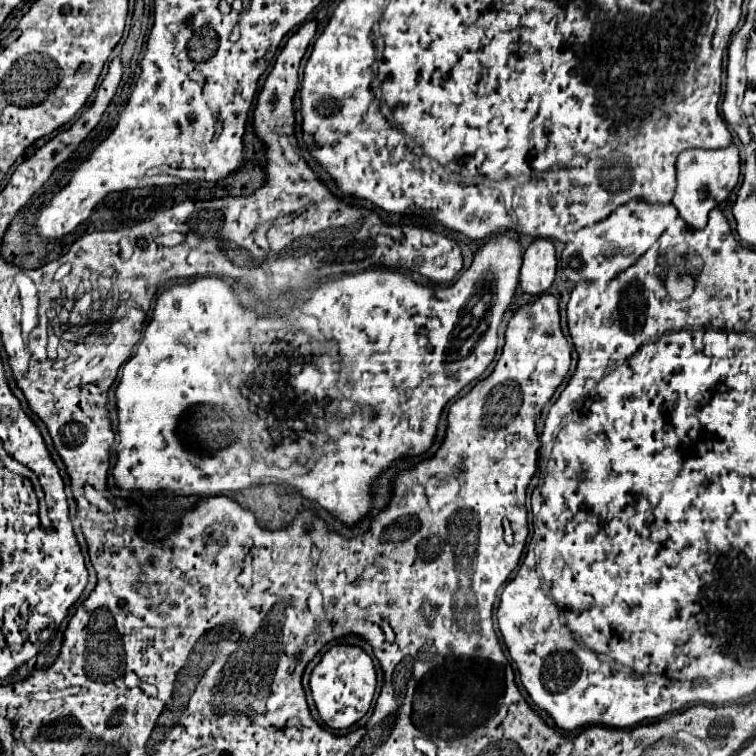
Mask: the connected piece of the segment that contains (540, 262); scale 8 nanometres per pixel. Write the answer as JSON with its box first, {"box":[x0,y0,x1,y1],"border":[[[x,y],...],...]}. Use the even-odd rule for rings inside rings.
{"box":[519,238,557,296],"border":[[[539,238],[535,240],[523,254],[523,266],[521,266],[521,276],[519,284],[523,292],[531,296],[541,296],[547,292],[555,280],[557,272],[557,258],[555,258],[555,248],[551,240]]]}

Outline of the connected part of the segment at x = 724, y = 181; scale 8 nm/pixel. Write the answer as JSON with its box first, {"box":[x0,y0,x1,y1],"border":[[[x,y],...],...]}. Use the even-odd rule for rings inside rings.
{"box":[673,144,739,228],"border":[[[731,144],[725,150],[685,150],[677,160],[677,190],[673,196],[673,206],[679,216],[691,228],[705,228],[707,214],[717,208],[737,186],[739,182],[739,152],[737,146]]]}

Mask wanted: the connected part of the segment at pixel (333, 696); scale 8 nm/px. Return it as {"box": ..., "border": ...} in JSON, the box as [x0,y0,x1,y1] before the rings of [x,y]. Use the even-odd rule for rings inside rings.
{"box":[311,644,375,728],"border":[[[335,644],[331,646],[311,674],[311,694],[321,720],[329,728],[349,728],[363,718],[375,694],[375,666],[361,646]]]}

